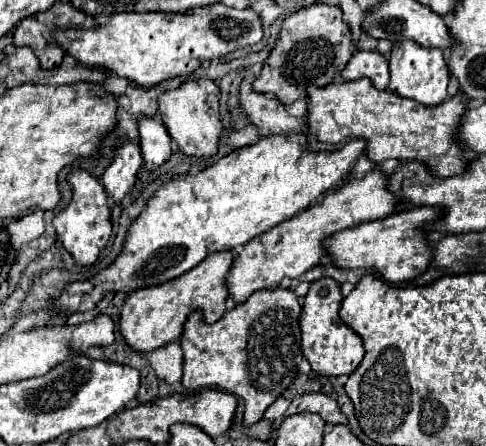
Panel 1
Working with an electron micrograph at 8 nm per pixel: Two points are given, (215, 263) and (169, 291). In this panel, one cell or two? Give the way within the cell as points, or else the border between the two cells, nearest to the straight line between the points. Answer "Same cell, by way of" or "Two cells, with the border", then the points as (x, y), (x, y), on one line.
Same cell, by way of (202, 281)

